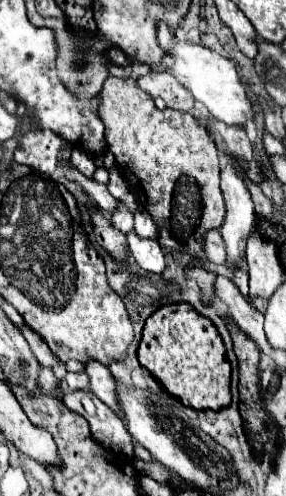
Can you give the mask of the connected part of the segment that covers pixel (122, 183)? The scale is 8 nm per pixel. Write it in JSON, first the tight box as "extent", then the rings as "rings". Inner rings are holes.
{"extent":[107,165,137,213],"rings":[[[113,165],[111,169],[109,169],[109,183],[107,183],[107,189],[109,189],[109,193],[115,197],[115,199],[119,199],[119,201],[123,201],[129,209],[131,209],[131,213],[135,213],[137,211],[137,199],[133,193],[131,193],[127,180],[119,173],[119,169],[117,169],[117,165]]]}

